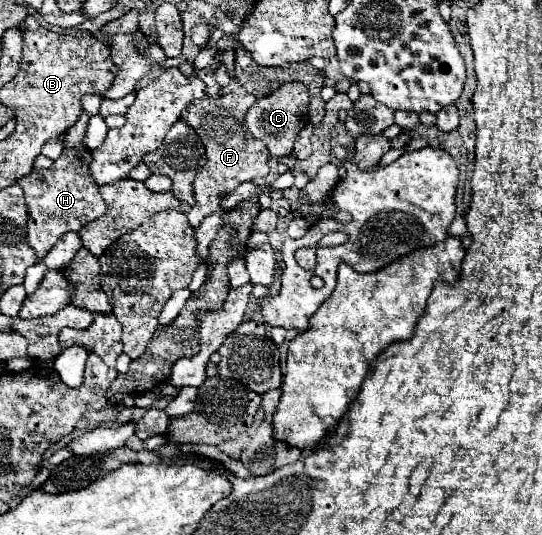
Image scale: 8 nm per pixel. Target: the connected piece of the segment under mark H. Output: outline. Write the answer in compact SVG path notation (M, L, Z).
M86 112L80 114L76 126L66 132L66 144L60 158L48 170L32 170L32 174L20 178L20 186L26 196L28 208L28 244L36 252L38 260L52 250L52 246L70 230L78 232L88 222L104 216L106 202L100 198L98 184L90 174L92 152L84 146L84 136L88 128L90 116Z

